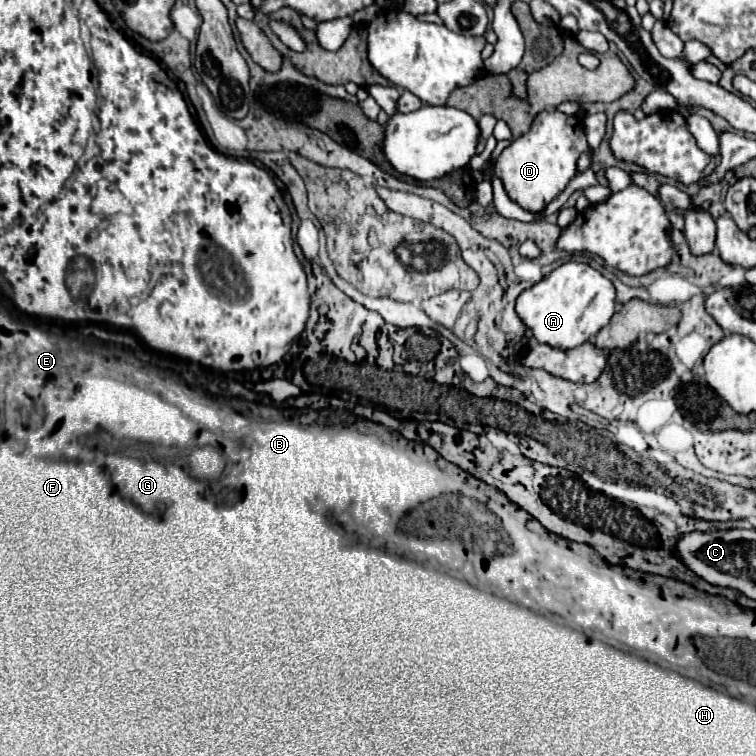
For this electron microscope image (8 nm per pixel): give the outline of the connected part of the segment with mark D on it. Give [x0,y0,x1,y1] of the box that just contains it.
[494,110,588,212]

